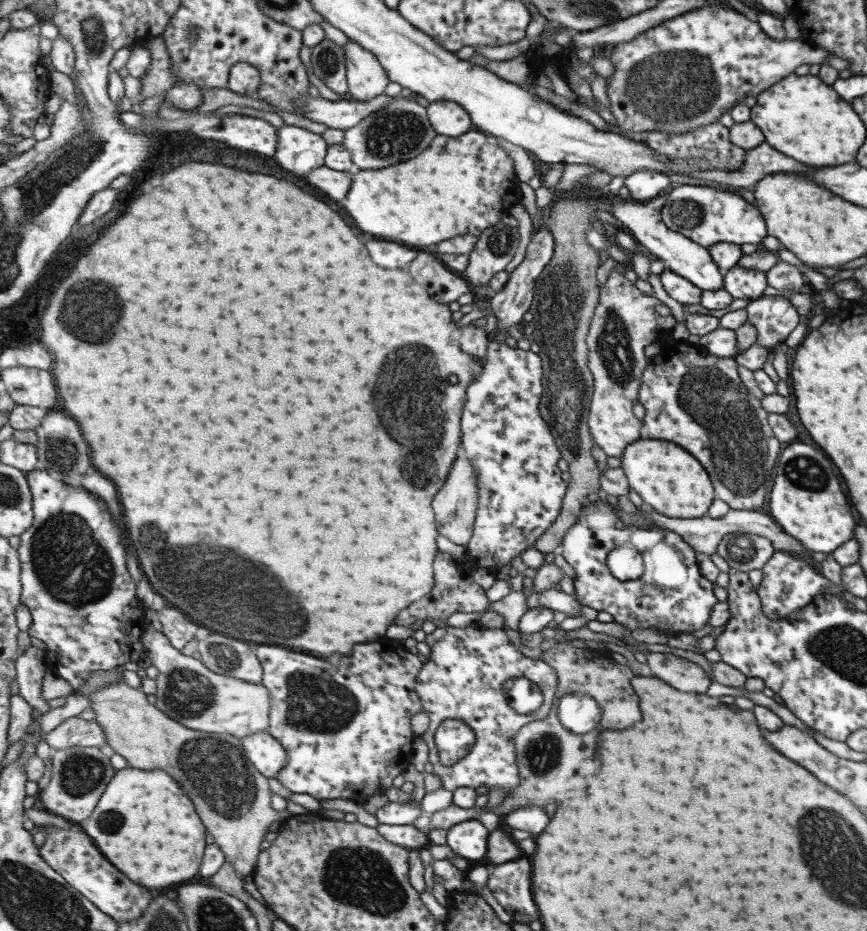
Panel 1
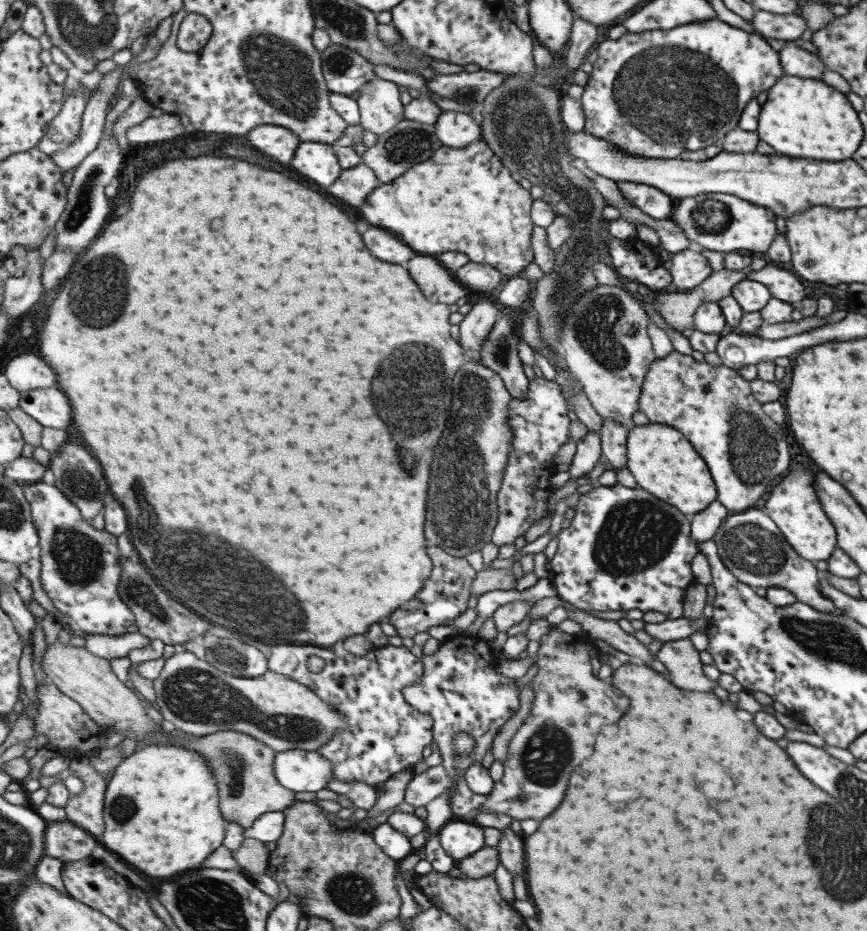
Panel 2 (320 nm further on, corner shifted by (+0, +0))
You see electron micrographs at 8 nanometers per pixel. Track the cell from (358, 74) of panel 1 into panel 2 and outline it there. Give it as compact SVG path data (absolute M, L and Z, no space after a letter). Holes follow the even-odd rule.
M377 77L360 90L361 125L376 135L385 134L406 118L401 90L395 82Z

